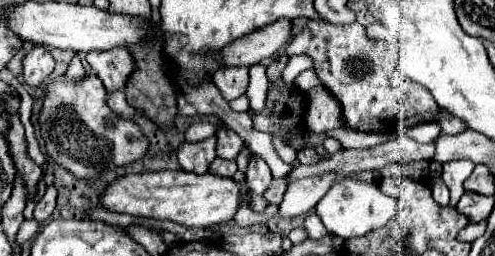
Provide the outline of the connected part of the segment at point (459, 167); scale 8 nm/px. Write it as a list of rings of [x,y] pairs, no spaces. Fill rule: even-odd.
[[[458,159],[458,161],[450,161],[444,165],[442,169],[442,181],[448,185],[450,189],[450,207],[456,207],[456,203],[460,201],[464,187],[462,183],[470,177],[470,173],[474,171],[474,163],[470,159]]]

